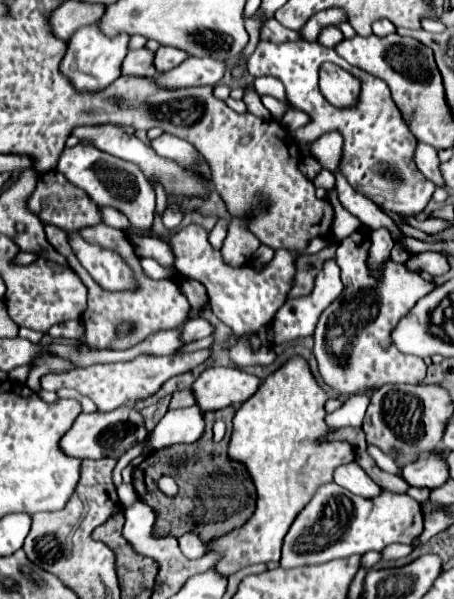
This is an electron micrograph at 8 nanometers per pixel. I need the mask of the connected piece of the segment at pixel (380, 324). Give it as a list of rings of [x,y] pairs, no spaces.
[[[354,231],[350,237],[340,241],[336,249],[336,263],[342,269],[344,291],[322,311],[314,331],[314,357],[318,361],[320,377],[340,395],[372,393],[388,383],[416,385],[422,383],[426,375],[424,361],[416,355],[400,353],[390,341],[390,331],[420,297],[434,289],[434,283],[394,261],[384,267],[384,281],[378,283],[364,265],[368,237],[368,233]]]

